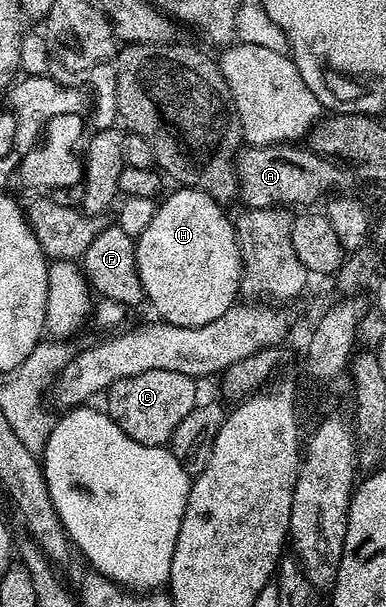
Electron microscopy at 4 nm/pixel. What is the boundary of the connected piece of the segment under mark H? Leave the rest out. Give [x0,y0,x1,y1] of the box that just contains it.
[135,187,242,327]

